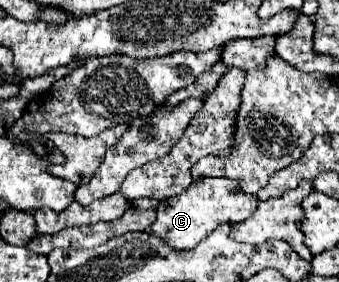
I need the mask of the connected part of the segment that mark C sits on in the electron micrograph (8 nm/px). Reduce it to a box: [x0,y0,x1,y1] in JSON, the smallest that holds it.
[151,178,259,250]

